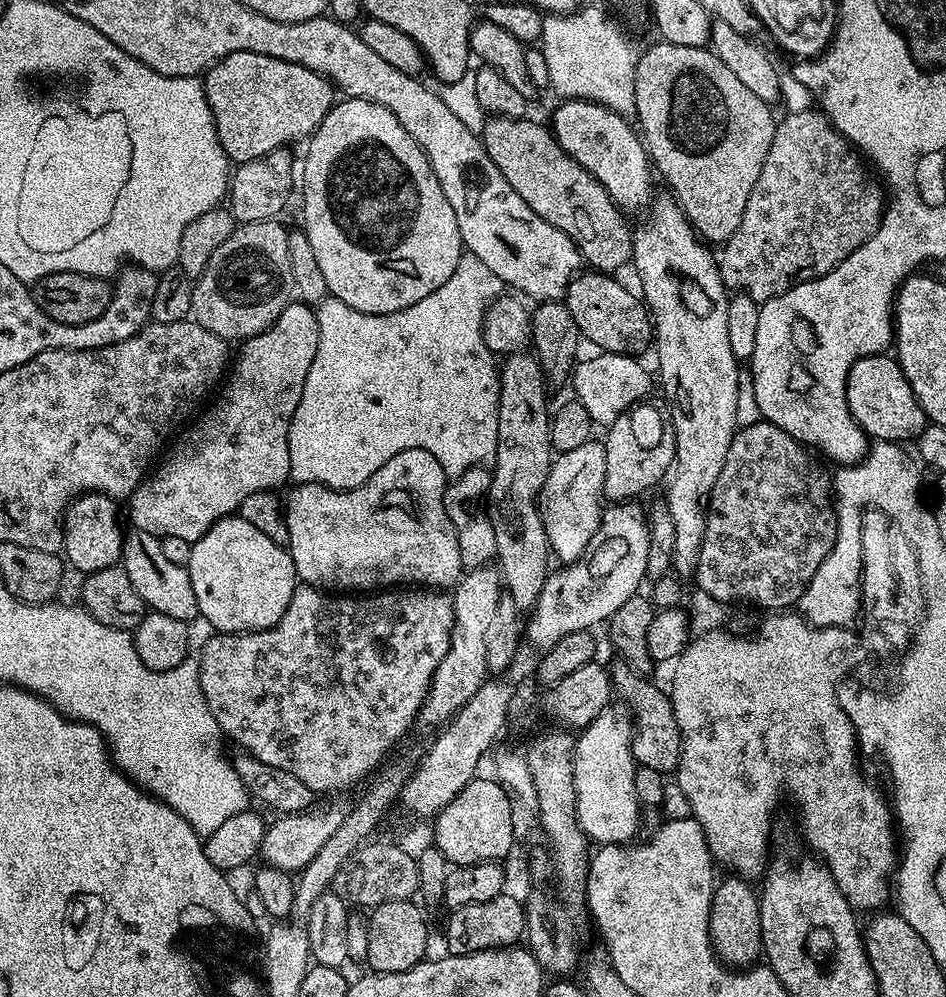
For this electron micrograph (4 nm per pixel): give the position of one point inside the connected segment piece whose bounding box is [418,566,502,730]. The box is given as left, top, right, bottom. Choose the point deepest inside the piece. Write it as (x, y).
(460, 675)

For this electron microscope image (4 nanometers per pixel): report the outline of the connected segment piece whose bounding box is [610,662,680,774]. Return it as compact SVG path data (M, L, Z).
M616 662L616 665L611 665L610 668L610 675L612 678L612 682L614 685L614 692L617 697L621 696L623 703L627 705L627 707L630 709L630 715L634 721L634 728L635 728L635 735L633 735L632 738L632 754L636 758L637 765L641 768L649 768L650 770L658 770L659 772L665 773L665 774L672 774L675 773L676 769L680 766L680 731L678 730L678 722L674 718L674 710L672 709L672 701L670 699L669 693L667 691L659 692L658 689L655 688L654 685L651 684L650 681L648 681L648 678L645 678L643 675L637 674L632 671L631 668L628 667L627 664L623 662Z

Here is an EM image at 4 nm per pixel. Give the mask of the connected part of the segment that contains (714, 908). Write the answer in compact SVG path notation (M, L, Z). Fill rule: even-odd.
M728 874L724 881L712 890L708 933L712 939L712 950L721 961L732 966L748 966L762 956L762 914L757 889L751 888L745 877Z

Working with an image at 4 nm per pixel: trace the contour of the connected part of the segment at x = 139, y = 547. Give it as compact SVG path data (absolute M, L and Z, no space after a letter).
M129 531L124 537L122 567L133 583L134 590L142 594L142 602L151 611L170 614L170 618L178 618L185 622L192 622L192 619L200 616L198 598L194 598L194 586L190 586L187 567L169 562L164 557L159 536Z

